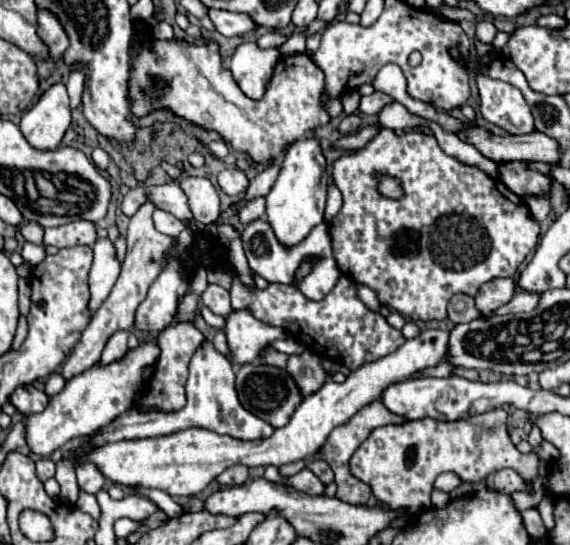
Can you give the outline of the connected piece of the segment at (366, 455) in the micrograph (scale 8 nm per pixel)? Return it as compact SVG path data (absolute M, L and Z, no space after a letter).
M504 408L488 410L484 414L474 414L472 418L460 418L460 420L436 420L436 418L422 418L422 420L410 420L404 424L388 424L372 430L372 434L360 444L360 448L350 458L350 470L352 476L366 482L372 488L372 494L378 502L386 504L390 510L406 510L410 516L422 514L424 506L430 508L430 494L432 494L432 482L442 472L454 472L460 476L462 482L480 482L488 478L490 474L502 470L502 468L514 468L524 480L534 480L538 476L538 456L534 454L520 454L516 446L512 444L508 432L506 432L506 418L508 412Z

